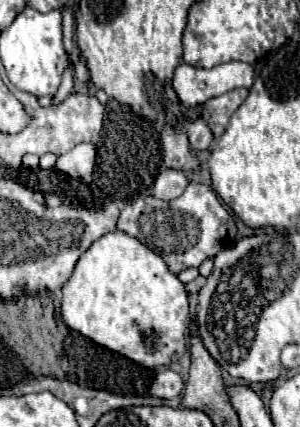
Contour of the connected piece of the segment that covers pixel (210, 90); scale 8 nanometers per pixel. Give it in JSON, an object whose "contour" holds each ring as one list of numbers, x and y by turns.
{"contour":[[182,62,174,72,172,86,182,106,198,106,208,98,220,96,234,88,250,88,254,78,256,72,246,62,226,62,212,70,194,68]]}

